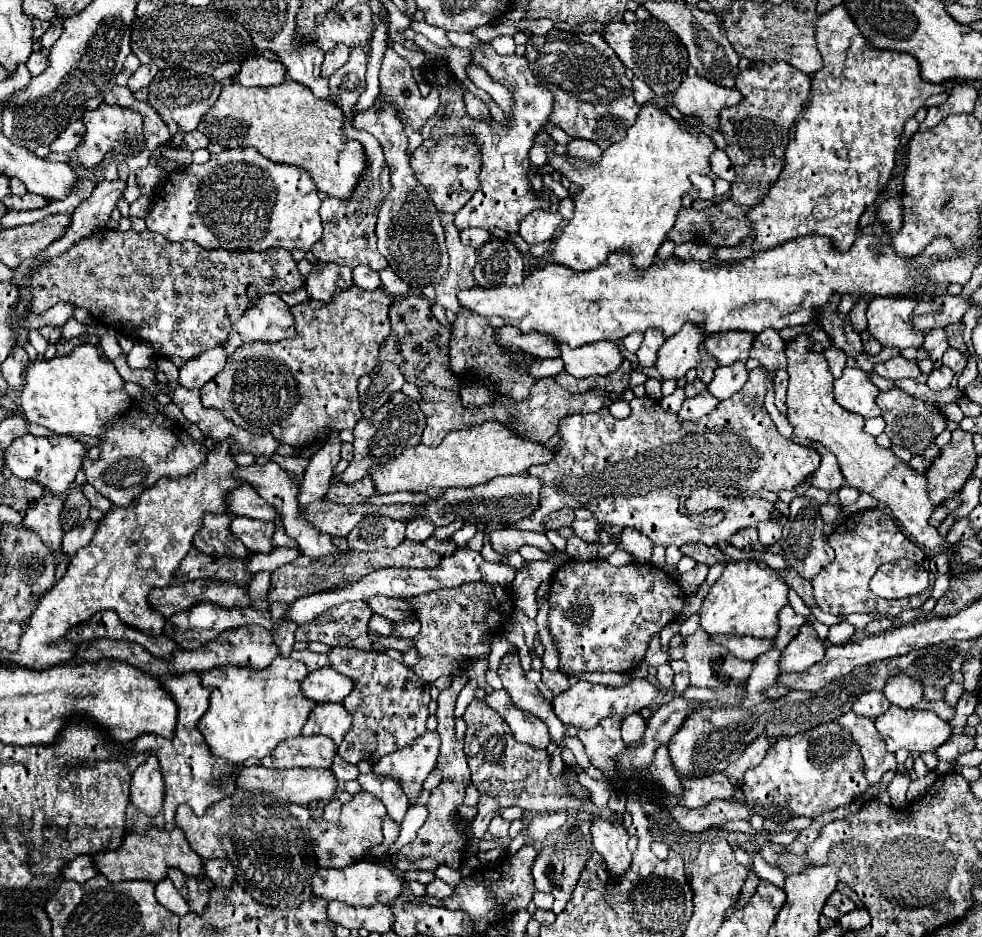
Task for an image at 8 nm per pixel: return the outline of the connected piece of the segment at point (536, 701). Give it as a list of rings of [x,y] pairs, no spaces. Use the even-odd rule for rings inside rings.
[[[515,645],[509,647],[507,655],[501,659],[501,665],[497,669],[501,681],[503,681],[503,687],[509,691],[513,703],[517,707],[521,707],[523,711],[529,711],[533,715],[537,715],[547,727],[549,727],[549,735],[551,735],[551,741],[559,747],[559,749],[565,749],[565,731],[567,731],[567,725],[561,723],[551,707],[551,701],[547,701],[541,691],[537,689],[535,683],[531,683],[521,667],[521,661],[519,661],[519,649]]]

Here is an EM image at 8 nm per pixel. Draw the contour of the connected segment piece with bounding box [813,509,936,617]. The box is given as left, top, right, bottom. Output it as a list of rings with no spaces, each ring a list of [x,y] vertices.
[[[867,509],[867,511],[847,517],[833,531],[833,535],[829,537],[829,543],[835,549],[835,559],[833,559],[833,563],[829,563],[829,567],[825,567],[825,571],[821,571],[813,579],[813,595],[815,595],[817,605],[823,611],[833,613],[833,615],[845,615],[845,617],[851,613],[871,613],[871,611],[885,611],[891,615],[899,615],[901,611],[921,607],[927,601],[927,597],[931,596],[931,589],[936,577],[930,570],[928,570],[929,586],[925,593],[921,593],[917,597],[887,601],[887,599],[873,595],[873,591],[869,589],[871,577],[887,561],[907,557],[907,559],[923,565],[925,569],[929,569],[929,557],[923,553],[923,549],[919,549],[913,541],[907,539],[907,535],[899,529],[895,519],[885,509]]]

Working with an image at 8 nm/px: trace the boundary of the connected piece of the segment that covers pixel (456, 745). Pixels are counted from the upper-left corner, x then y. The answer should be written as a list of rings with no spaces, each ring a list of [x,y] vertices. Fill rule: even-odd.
[[[467,661],[459,663],[459,667],[455,667],[455,671],[451,675],[453,677],[451,687],[441,691],[439,699],[437,699],[439,709],[437,709],[435,715],[437,715],[437,721],[439,721],[437,733],[441,735],[441,753],[439,753],[439,759],[437,759],[437,767],[443,773],[443,781],[441,781],[439,787],[435,787],[431,791],[431,799],[427,803],[429,817],[427,817],[425,825],[419,829],[415,841],[405,845],[403,849],[399,849],[399,853],[391,855],[391,863],[399,871],[433,871],[435,867],[439,867],[443,863],[447,867],[451,867],[451,869],[459,869],[463,859],[465,859],[465,855],[467,855],[467,837],[451,821],[453,813],[463,803],[465,789],[471,783],[471,771],[467,767],[467,759],[465,759],[465,753],[463,753],[463,741],[455,739],[455,719],[453,719],[453,709],[455,709],[457,695],[465,687],[465,683],[469,681],[469,677],[465,673],[465,665],[467,665]]]

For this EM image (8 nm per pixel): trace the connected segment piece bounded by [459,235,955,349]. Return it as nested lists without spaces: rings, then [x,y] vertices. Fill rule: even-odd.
[[[859,235],[849,251],[839,251],[829,237],[797,237],[793,241],[787,241],[781,247],[759,251],[753,259],[743,259],[737,263],[711,263],[711,261],[683,261],[677,257],[669,259],[655,259],[651,267],[637,269],[631,261],[629,251],[615,251],[611,253],[603,267],[591,269],[591,271],[571,271],[565,265],[547,265],[543,269],[535,269],[523,285],[499,285],[495,289],[481,289],[473,287],[459,293],[461,307],[483,315],[499,315],[505,319],[505,323],[517,327],[521,333],[527,331],[541,331],[543,335],[553,335],[557,341],[567,343],[569,347],[577,349],[585,343],[595,341],[617,341],[625,339],[629,333],[645,331],[649,327],[661,329],[663,337],[669,339],[685,323],[693,323],[703,329],[703,335],[715,335],[723,331],[749,331],[749,333],[761,333],[763,329],[783,329],[787,325],[807,325],[817,317],[817,313],[833,299],[833,295],[851,295],[857,299],[873,299],[873,297],[903,297],[913,291],[913,295],[927,289],[929,279],[925,279],[925,271],[933,267],[933,263],[953,255],[955,247],[949,243],[949,239],[933,239],[929,247],[921,255],[915,255],[913,259],[899,257],[893,251],[893,243],[877,247],[875,235]],[[759,315],[759,321],[753,317]]]

